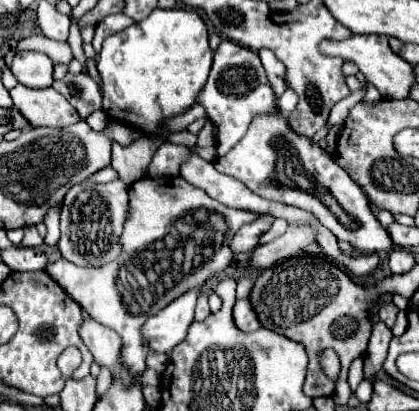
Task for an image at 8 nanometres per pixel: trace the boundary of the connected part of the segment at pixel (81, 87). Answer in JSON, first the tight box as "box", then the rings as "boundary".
{"box":[53,73,101,119],"boundary":[[[67,73],[61,81],[55,81],[53,87],[69,99],[69,103],[75,107],[75,111],[87,119],[93,111],[101,109],[101,93],[97,83],[89,75],[71,75]]]}

